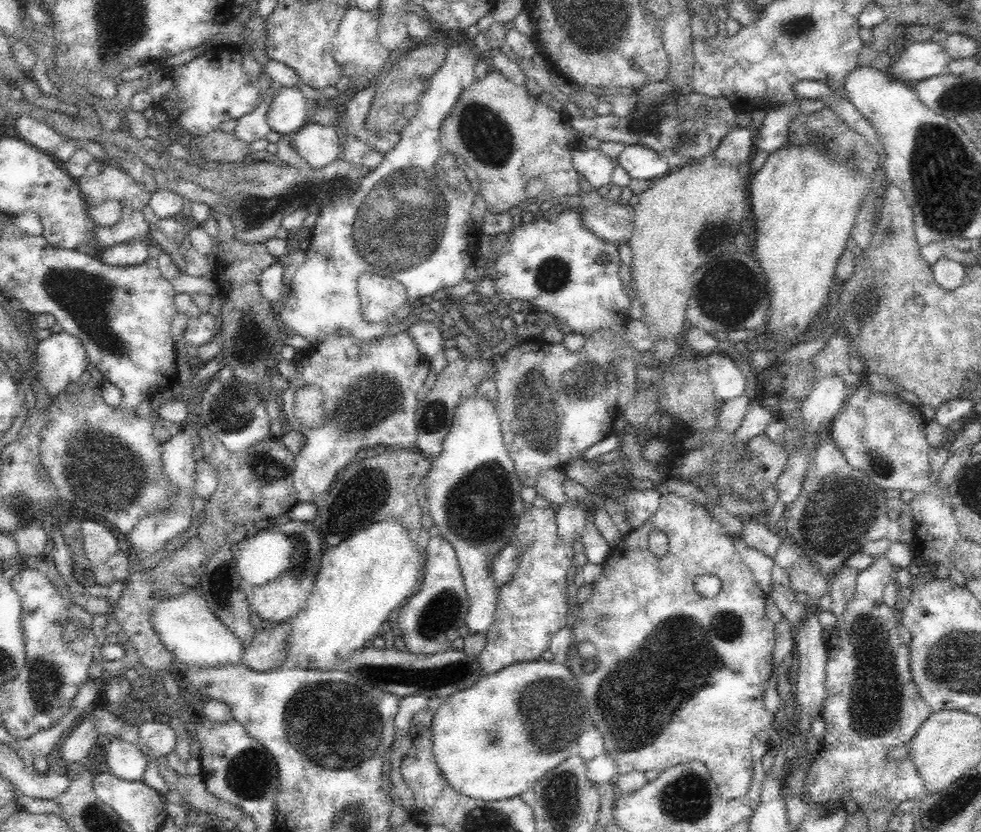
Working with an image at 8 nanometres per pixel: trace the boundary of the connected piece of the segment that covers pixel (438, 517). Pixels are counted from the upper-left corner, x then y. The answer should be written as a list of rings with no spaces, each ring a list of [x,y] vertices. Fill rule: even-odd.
[[[474,393],[456,408],[452,426],[445,437],[441,454],[431,459],[431,468],[424,478],[428,509],[434,524],[440,528],[438,534],[453,547],[464,578],[469,608],[464,620],[470,633],[485,635],[492,622],[496,622],[496,604],[499,587],[492,579],[492,560],[504,545],[510,543],[512,532],[525,514],[526,504],[521,500],[523,485],[518,479],[515,465],[503,442],[502,425],[492,401]]]

